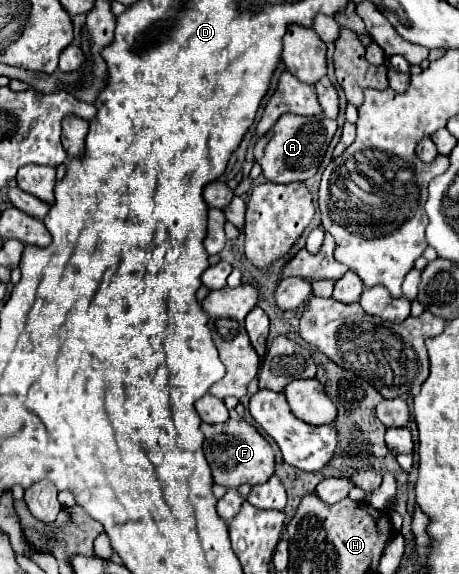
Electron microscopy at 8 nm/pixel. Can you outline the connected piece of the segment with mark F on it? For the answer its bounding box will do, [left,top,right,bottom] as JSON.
[201,421,275,489]

